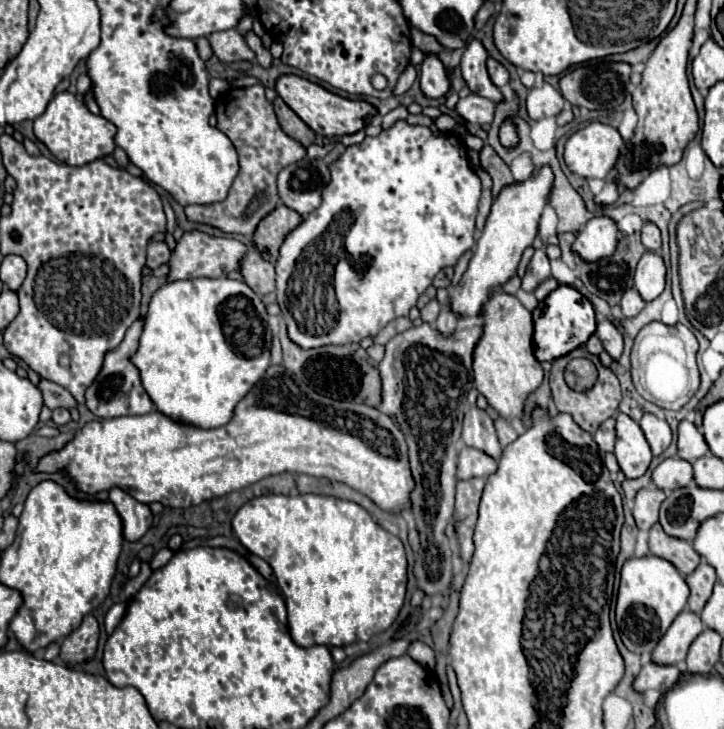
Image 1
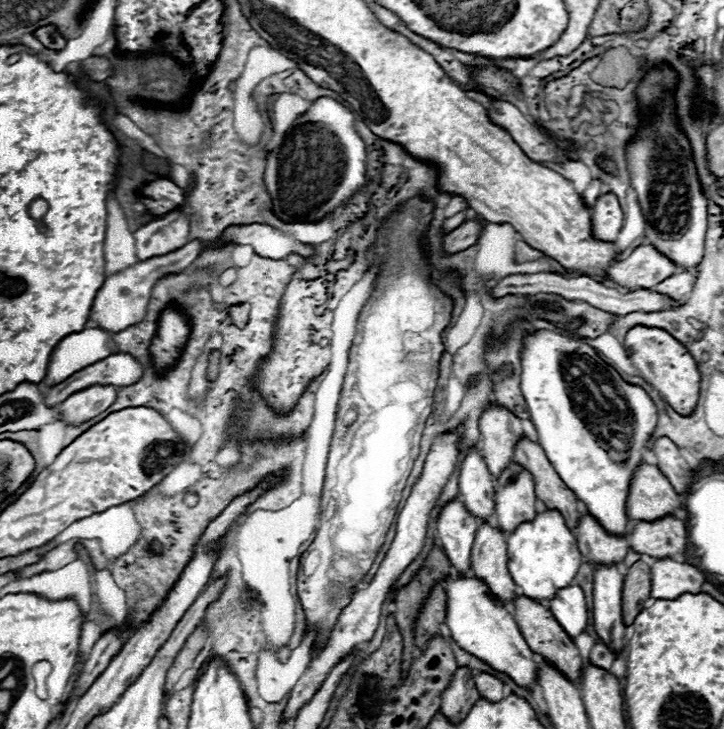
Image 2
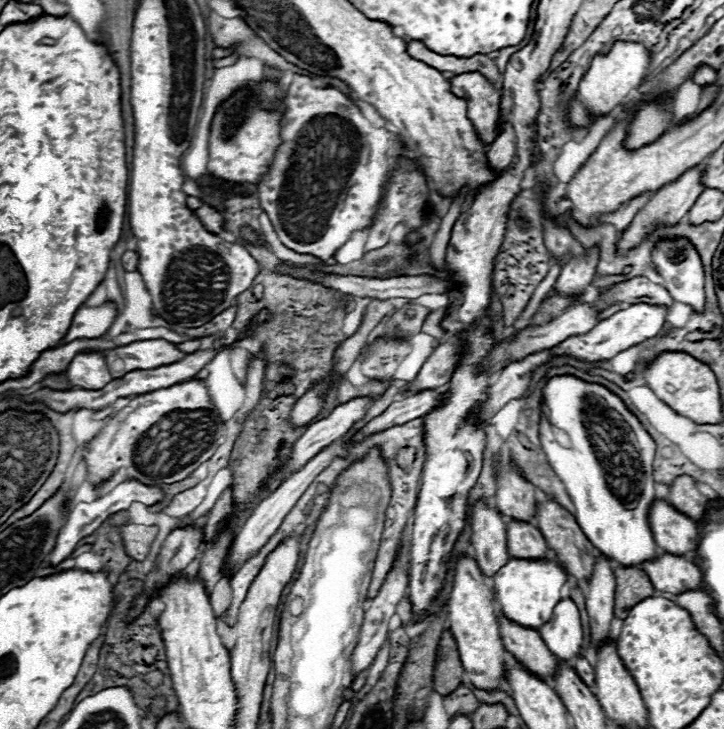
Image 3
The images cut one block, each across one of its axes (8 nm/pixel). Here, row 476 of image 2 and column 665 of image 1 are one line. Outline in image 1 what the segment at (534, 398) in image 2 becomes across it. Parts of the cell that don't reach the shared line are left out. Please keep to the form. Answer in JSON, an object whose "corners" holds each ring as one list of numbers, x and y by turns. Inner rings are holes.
{"corners":[[654,556,626,560,622,566,616,602,616,624,624,646,636,654,652,652,674,618,686,608,688,596,690,588,686,586,684,576,678,574,678,570,670,566,670,562]]}

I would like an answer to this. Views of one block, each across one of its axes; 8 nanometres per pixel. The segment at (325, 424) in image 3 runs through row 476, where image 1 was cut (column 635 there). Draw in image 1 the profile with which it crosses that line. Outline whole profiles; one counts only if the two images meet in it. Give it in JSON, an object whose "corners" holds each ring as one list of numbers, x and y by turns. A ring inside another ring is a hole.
{"corners":[[646,250,634,274,636,290,642,294,646,302,650,302,650,298,658,298,658,294,662,294,664,280,666,280,666,266,662,256,658,252]]}

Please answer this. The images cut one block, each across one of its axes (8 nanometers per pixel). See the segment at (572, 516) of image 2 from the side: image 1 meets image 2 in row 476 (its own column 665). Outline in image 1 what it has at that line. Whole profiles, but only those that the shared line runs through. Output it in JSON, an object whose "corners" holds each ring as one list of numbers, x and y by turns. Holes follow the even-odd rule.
{"corners":[[654,524,650,528,650,536,648,536,648,546,650,552,658,558,668,560,670,564,676,566,676,570,682,576,688,576,696,570,696,566,700,564,700,556,696,554,696,550,692,548,690,542,680,540,680,538,672,538,668,536,660,524]]}

